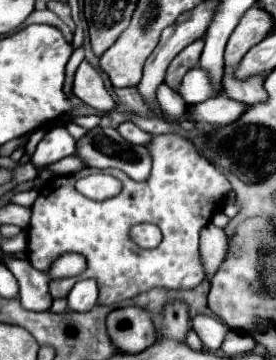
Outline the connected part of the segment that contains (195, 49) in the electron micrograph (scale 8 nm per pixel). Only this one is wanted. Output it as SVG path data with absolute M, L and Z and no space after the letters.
M198 39L194 43L190 43L180 55L176 55L176 59L170 63L168 67L168 73L166 73L166 85L170 89L178 89L178 83L174 81L174 71L188 71L192 67L198 65L198 59L200 59L200 53L202 53L202 47L204 47L204 41Z

